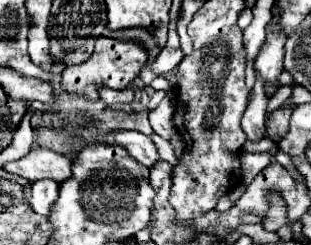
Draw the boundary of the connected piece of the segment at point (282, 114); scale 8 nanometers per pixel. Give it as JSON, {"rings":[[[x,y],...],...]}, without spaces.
{"rings":[[[283,104],[281,108],[277,108],[275,112],[269,114],[267,130],[265,130],[265,136],[269,140],[279,142],[289,132],[289,120],[291,120],[293,110],[295,110],[295,104]]]}

